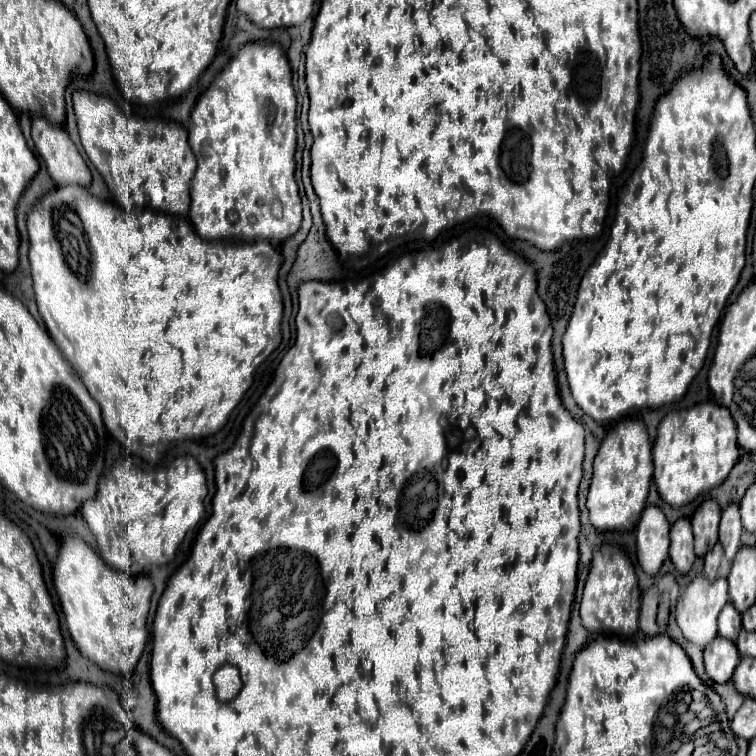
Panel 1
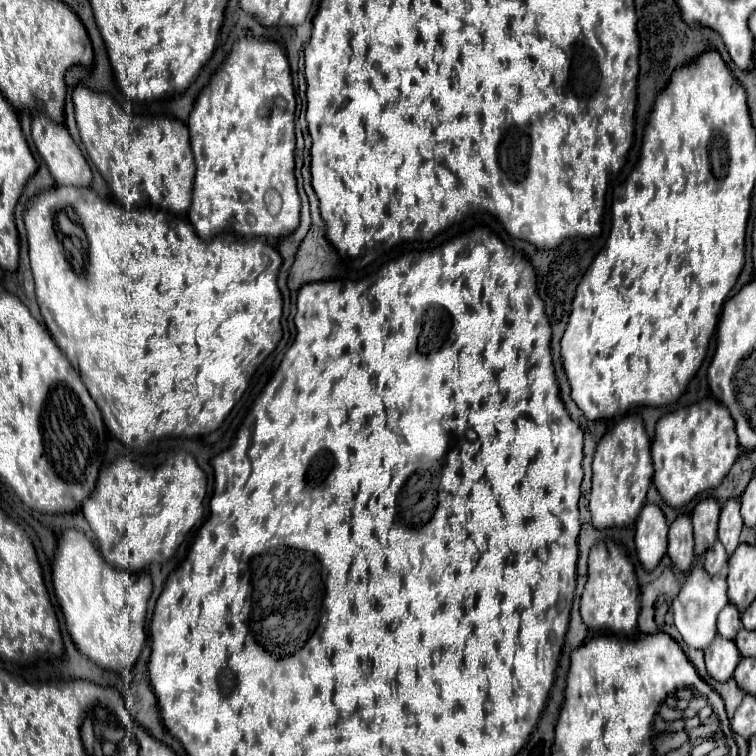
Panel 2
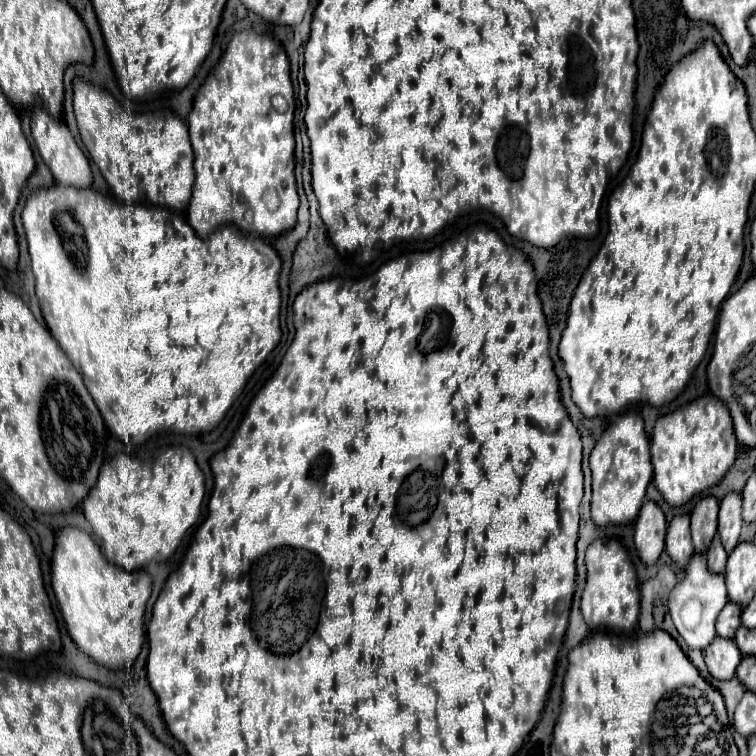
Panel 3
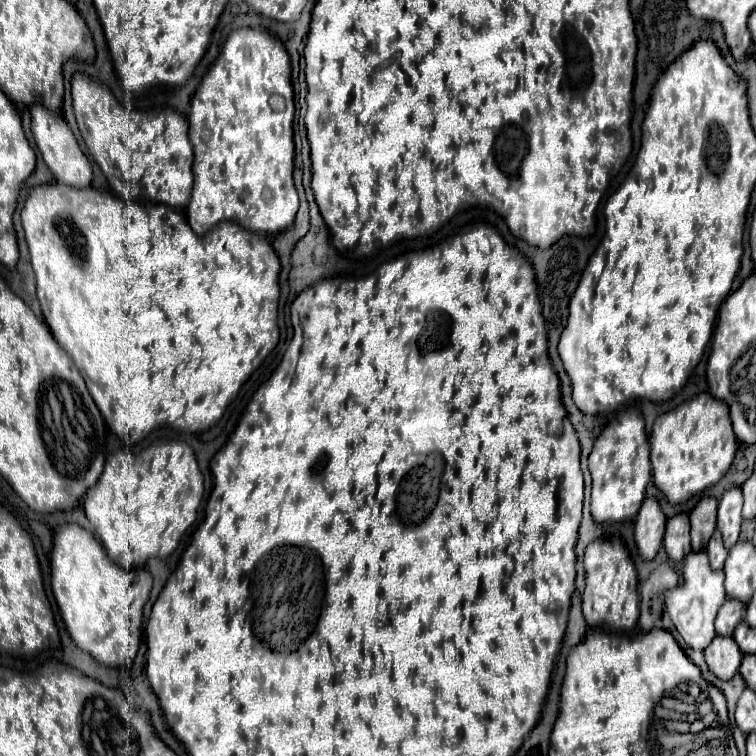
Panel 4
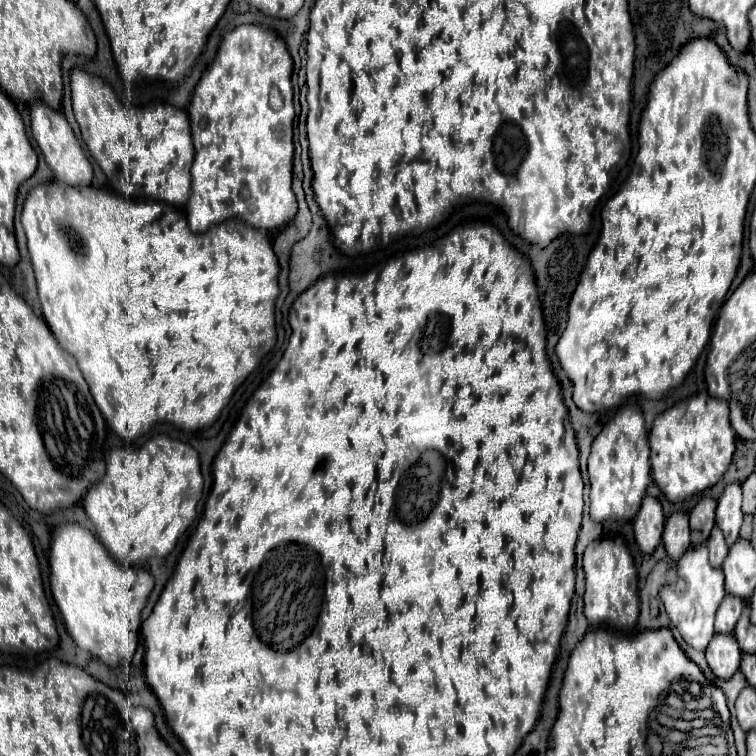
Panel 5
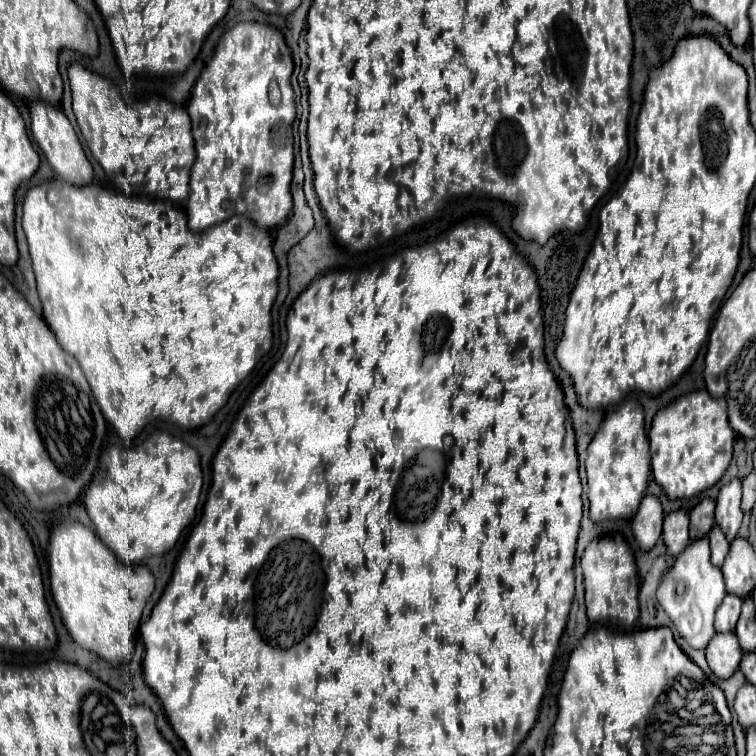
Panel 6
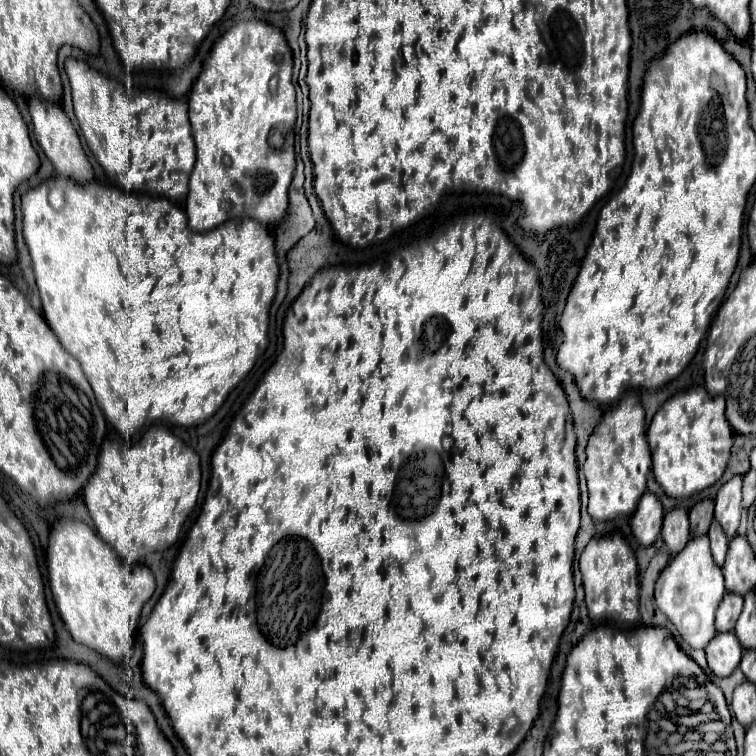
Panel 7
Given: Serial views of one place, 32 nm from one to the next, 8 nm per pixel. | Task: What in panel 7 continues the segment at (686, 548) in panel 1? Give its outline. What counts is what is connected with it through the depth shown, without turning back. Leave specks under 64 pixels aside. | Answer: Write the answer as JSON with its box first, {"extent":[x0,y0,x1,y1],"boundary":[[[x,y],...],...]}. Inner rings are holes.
{"extent":[662,508,690,554],"boundary":[[[674,508],[664,514],[662,540],[666,542],[670,554],[678,554],[690,538],[688,532],[688,512],[684,508]]]}

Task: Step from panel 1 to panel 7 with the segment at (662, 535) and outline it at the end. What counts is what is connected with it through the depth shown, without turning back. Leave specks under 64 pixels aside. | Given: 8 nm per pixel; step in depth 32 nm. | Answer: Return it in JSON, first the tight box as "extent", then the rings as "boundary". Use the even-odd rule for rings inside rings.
{"extent":[632,492,664,546],"boundary":[[[646,492],[640,498],[638,508],[632,516],[632,532],[642,546],[650,546],[658,538],[662,528],[662,516],[664,510],[660,500],[652,492]]]}

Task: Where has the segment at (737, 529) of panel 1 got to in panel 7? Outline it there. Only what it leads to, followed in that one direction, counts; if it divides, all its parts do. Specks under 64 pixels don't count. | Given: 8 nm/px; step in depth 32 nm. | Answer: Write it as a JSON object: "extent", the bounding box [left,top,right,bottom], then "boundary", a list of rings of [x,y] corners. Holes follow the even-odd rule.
{"extent":[714,476,742,540],"boundary":[[[732,476],[732,480],[728,480],[716,494],[714,518],[720,522],[728,540],[736,536],[736,528],[740,524],[740,510],[742,510],[740,488],[742,488],[742,476]]]}

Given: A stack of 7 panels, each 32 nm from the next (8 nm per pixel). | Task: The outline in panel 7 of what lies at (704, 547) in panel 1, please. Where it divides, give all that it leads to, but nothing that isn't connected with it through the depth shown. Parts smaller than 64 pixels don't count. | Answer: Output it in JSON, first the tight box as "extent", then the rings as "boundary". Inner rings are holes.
{"extent":[690,498,714,536],"boundary":[[[704,498],[690,510],[690,534],[702,536],[708,532],[708,526],[714,518],[714,500]]]}

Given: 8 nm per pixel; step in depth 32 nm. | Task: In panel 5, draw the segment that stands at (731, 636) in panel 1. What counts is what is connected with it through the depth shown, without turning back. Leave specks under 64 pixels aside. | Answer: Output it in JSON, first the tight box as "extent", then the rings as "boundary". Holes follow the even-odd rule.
{"extent":[716,594,744,634],"boundary":[[[728,594],[716,612],[716,632],[722,632],[722,634],[732,632],[740,618],[742,606],[744,602],[740,598],[734,598],[732,594]]]}

